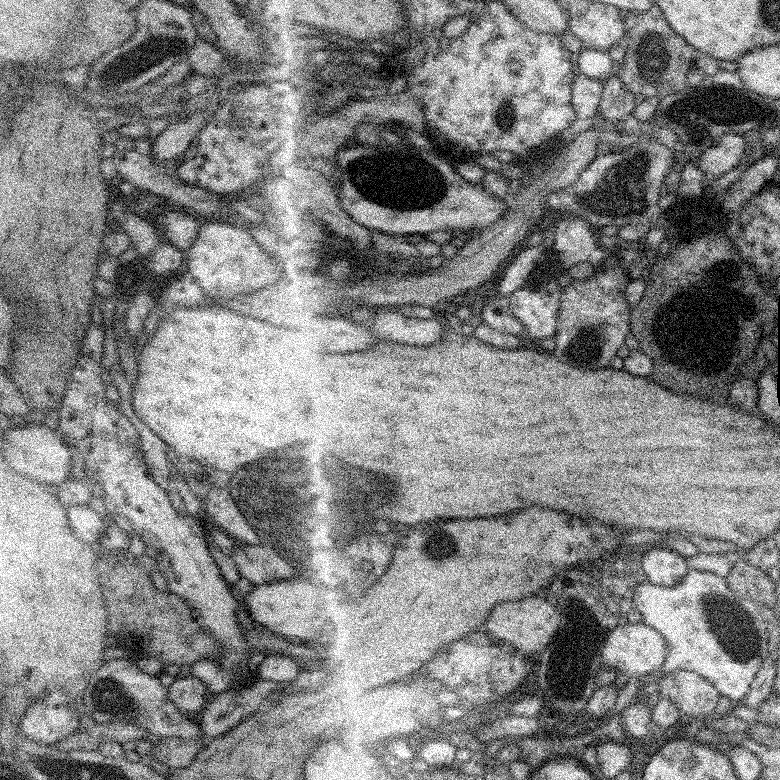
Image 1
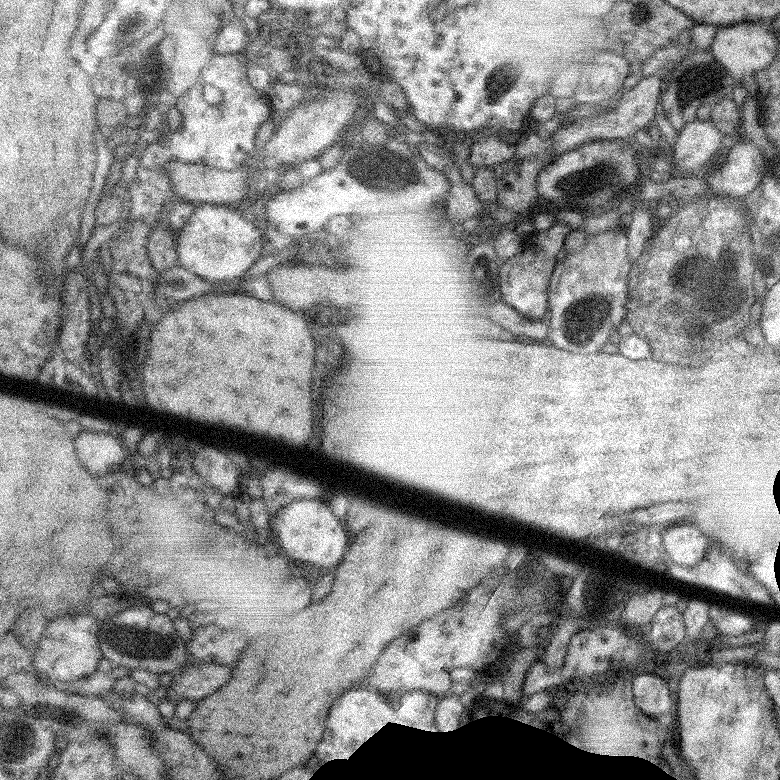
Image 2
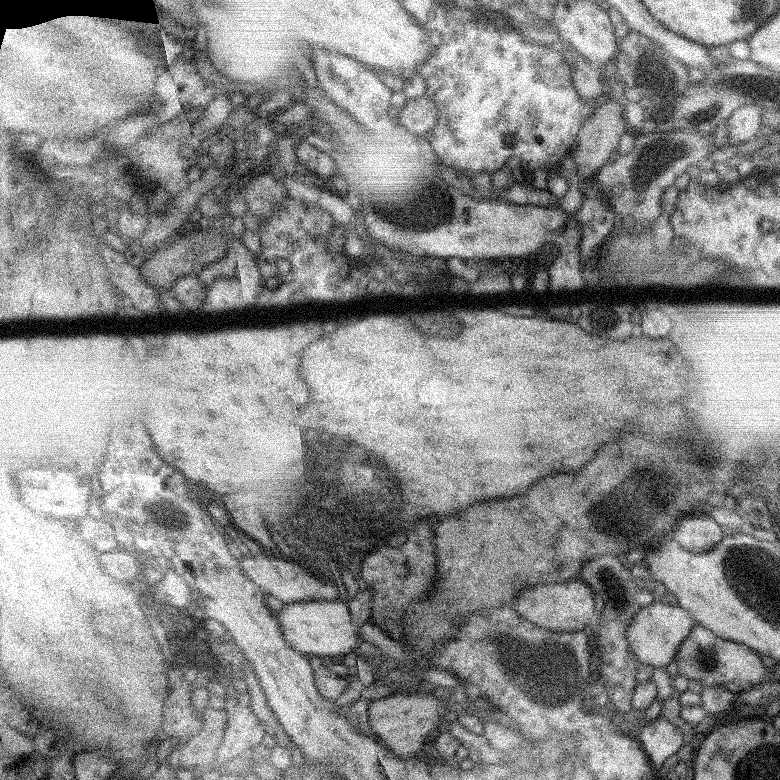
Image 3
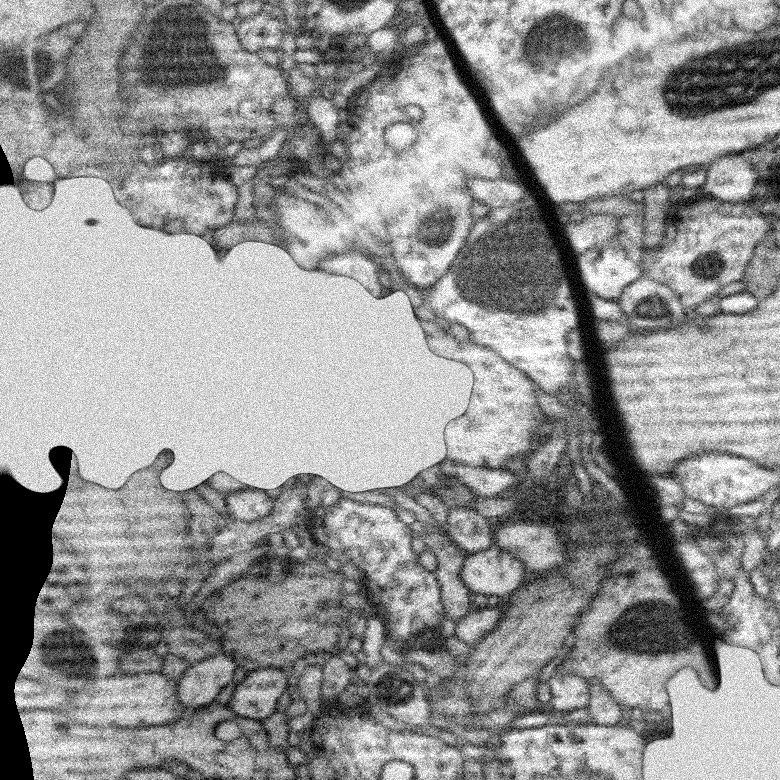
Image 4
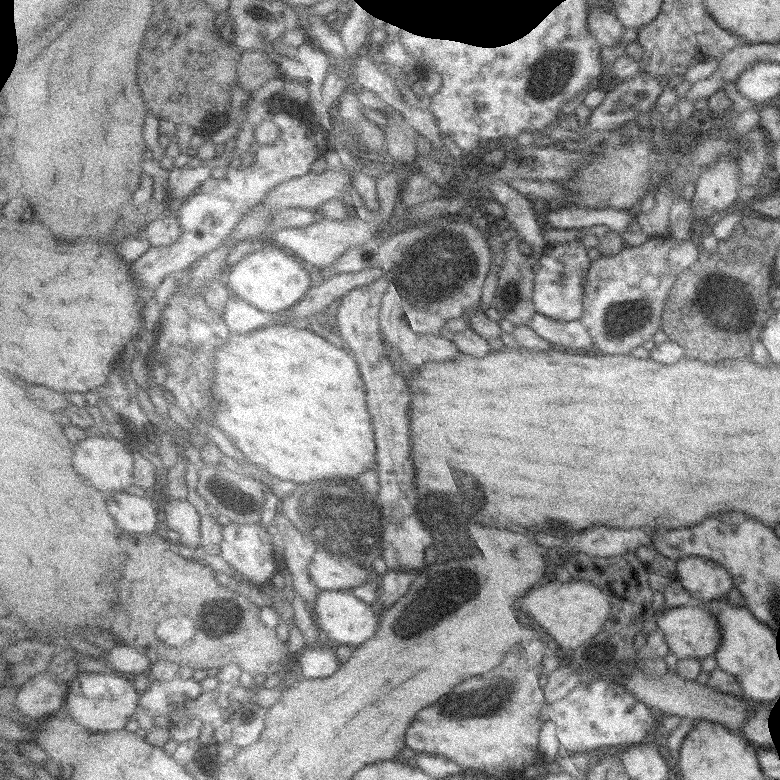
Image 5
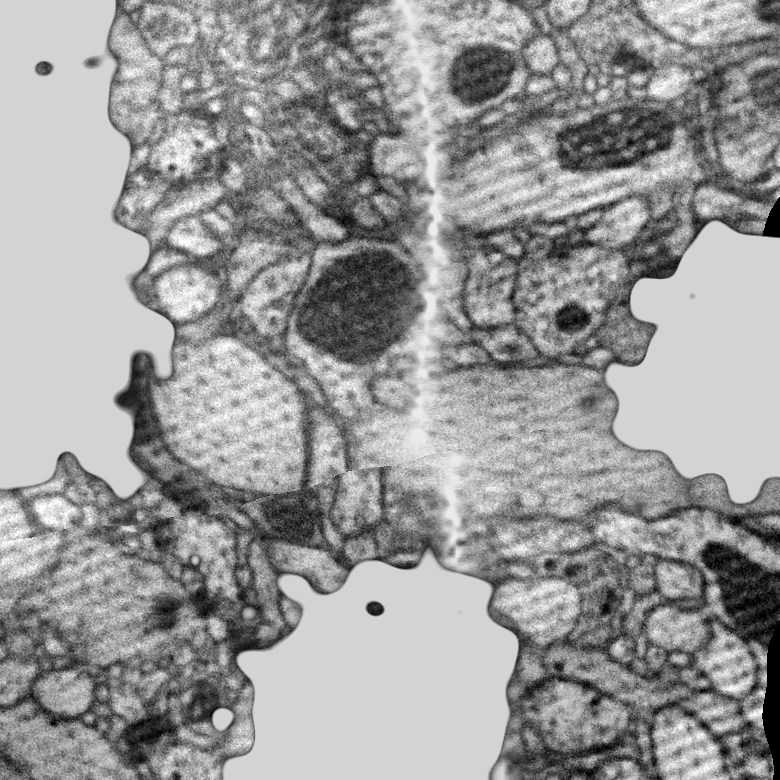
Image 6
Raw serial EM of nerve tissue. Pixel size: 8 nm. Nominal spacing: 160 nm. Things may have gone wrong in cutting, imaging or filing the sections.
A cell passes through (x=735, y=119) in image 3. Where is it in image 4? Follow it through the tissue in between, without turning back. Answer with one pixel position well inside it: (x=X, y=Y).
(x=733, y=178)

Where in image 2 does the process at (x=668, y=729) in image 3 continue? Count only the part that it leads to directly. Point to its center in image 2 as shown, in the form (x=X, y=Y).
(x=653, y=696)

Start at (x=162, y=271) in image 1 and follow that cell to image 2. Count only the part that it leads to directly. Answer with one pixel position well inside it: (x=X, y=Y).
(x=161, y=246)

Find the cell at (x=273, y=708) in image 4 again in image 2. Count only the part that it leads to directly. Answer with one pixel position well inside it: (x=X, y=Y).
(x=70, y=650)

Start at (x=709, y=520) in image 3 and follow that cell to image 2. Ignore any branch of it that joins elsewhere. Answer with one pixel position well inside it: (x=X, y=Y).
(x=686, y=544)

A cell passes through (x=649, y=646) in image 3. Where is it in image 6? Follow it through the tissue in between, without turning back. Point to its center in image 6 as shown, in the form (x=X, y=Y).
(x=679, y=630)

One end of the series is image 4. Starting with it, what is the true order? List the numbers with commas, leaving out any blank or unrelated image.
4, 6, 5, 2, 1, 3

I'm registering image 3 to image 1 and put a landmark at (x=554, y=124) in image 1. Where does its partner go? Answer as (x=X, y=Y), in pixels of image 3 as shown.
(x=558, y=129)

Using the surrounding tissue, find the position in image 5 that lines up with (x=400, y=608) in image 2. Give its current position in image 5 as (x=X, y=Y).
(x=422, y=686)

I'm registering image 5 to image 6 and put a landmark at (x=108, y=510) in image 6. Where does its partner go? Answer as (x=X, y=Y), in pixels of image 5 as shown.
(x=191, y=507)

